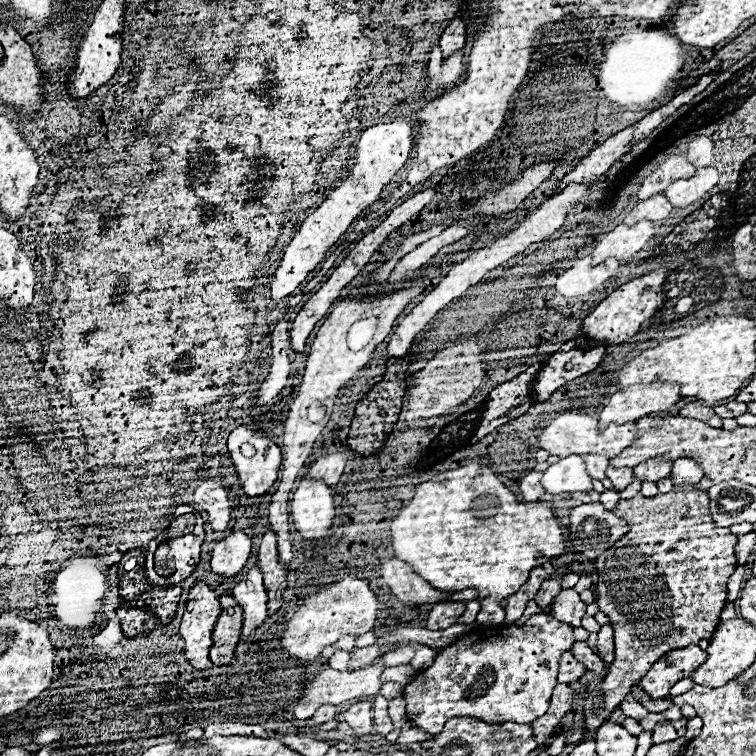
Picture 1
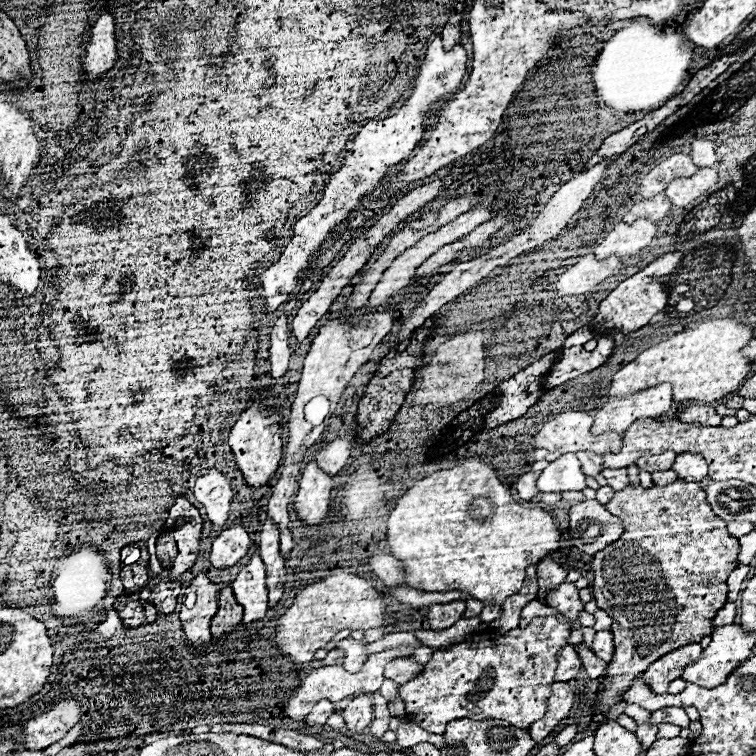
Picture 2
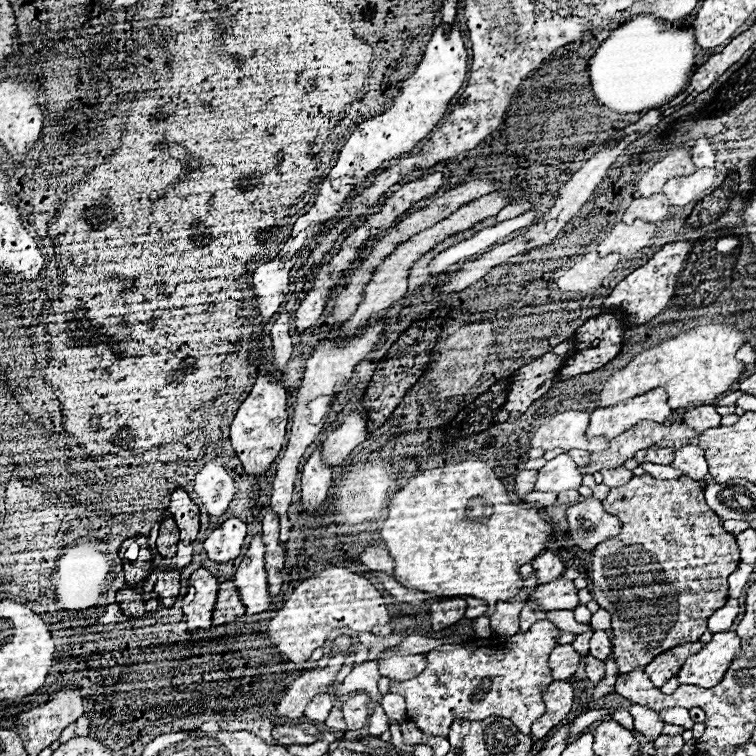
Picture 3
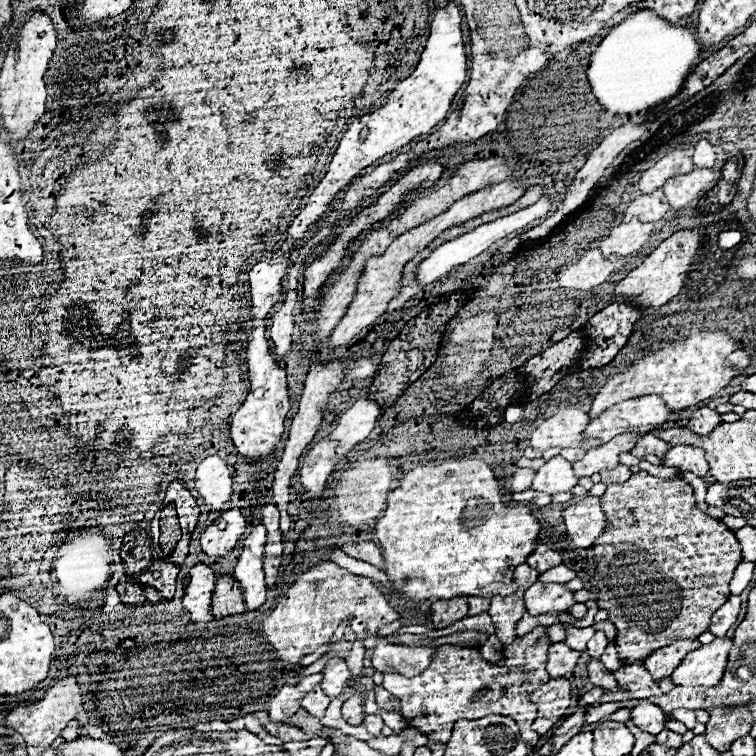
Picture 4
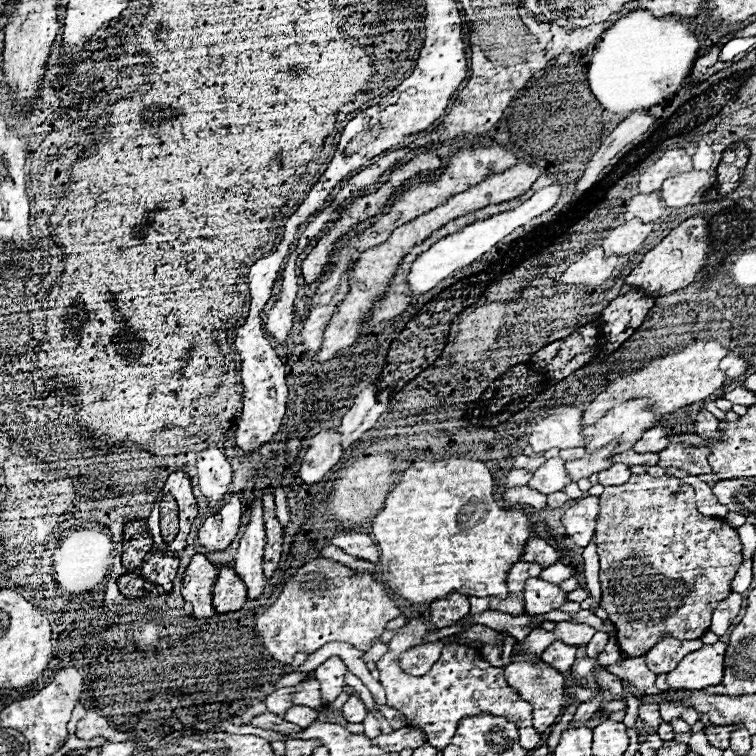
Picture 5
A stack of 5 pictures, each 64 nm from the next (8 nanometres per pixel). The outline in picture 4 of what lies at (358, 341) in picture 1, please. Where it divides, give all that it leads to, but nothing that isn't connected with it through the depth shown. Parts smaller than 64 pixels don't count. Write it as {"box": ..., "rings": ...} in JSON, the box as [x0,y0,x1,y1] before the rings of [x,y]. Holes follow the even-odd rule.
{"box":[272,360,346,532],"rings":[[[334,360],[334,362],[330,362],[330,364],[324,364],[324,362],[322,362],[322,364],[316,364],[316,366],[310,368],[308,378],[306,378],[306,382],[304,382],[304,390],[302,390],[298,414],[294,416],[294,422],[292,422],[292,426],[290,426],[290,434],[288,434],[288,440],[286,440],[284,456],[282,456],[282,460],[278,462],[278,470],[274,472],[272,502],[274,502],[274,504],[278,506],[278,510],[280,510],[280,528],[282,528],[282,532],[288,532],[288,528],[290,528],[290,524],[292,524],[292,520],[290,520],[290,516],[288,516],[288,512],[286,512],[288,502],[290,502],[290,478],[294,476],[294,472],[296,472],[296,468],[298,468],[298,460],[300,460],[304,448],[310,444],[310,440],[314,438],[314,434],[316,434],[316,430],[318,430],[318,424],[322,422],[322,416],[324,415],[322,414],[322,410],[324,410],[324,407],[321,406],[326,405],[328,394],[340,386],[340,382],[342,382],[342,378],[344,378],[344,370],[346,370],[346,366],[344,366],[340,360]]]}

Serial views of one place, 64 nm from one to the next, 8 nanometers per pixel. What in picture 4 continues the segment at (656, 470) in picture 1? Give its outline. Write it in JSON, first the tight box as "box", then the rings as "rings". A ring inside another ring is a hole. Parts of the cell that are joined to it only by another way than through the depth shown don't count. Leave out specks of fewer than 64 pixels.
{"box":[632,432,670,458],"rings":[[[648,432],[648,434],[644,434],[644,436],[636,442],[636,446],[632,448],[632,454],[634,454],[634,456],[656,454],[656,456],[662,458],[662,452],[668,452],[668,450],[670,450],[670,444],[668,444],[668,442],[660,440],[654,432]]]}

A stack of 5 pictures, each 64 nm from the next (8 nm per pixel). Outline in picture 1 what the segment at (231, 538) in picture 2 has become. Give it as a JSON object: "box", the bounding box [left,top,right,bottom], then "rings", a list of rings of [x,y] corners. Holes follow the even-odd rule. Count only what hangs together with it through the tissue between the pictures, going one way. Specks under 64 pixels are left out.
{"box":[210,530,252,578],"rings":[[[242,530],[230,532],[224,540],[216,542],[212,550],[212,560],[210,560],[212,572],[226,576],[226,578],[236,576],[244,568],[250,556],[250,546],[252,542]]]}

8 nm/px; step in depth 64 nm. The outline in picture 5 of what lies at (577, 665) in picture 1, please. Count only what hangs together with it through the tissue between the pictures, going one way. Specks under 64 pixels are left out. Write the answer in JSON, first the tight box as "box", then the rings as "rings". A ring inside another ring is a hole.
{"box":[542,642,576,672],"rings":[[[552,642],[544,652],[542,652],[542,660],[546,664],[550,664],[552,668],[556,668],[558,672],[568,672],[570,666],[574,664],[576,658],[576,646],[564,644],[564,642]]]}

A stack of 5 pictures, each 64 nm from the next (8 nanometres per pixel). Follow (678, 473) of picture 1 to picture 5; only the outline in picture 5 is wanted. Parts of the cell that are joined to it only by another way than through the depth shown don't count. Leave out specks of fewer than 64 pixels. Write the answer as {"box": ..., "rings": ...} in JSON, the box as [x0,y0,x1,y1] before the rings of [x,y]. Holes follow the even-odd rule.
{"box":[658,442,712,476],"rings":[[[670,442],[662,452],[660,452],[660,462],[658,466],[662,468],[680,468],[684,472],[690,472],[692,476],[702,476],[702,474],[712,474],[712,468],[708,464],[710,448],[708,446],[692,446],[684,442]]]}

